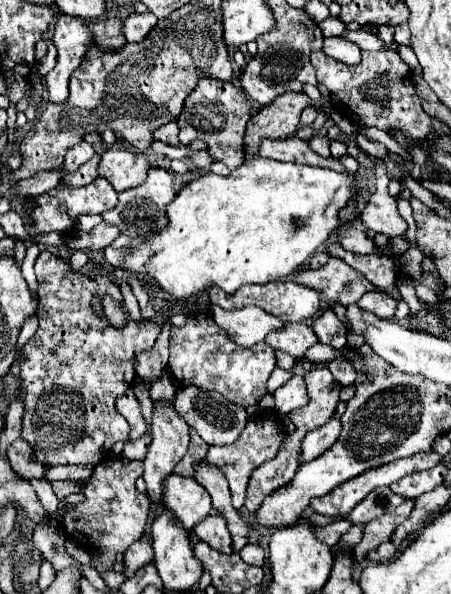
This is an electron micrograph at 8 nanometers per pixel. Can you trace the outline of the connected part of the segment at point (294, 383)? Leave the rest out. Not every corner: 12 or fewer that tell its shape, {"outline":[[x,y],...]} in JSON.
{"outline":[[293,376],[273,392],[275,410],[289,414],[305,406],[303,376]]}

